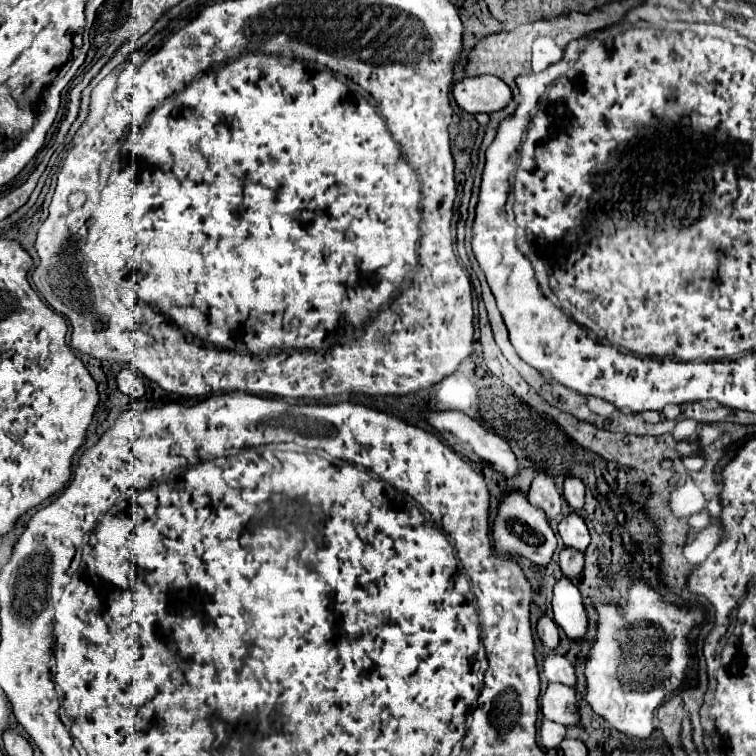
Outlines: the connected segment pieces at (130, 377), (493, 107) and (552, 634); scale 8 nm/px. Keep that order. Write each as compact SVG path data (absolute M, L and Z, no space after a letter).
M124 368L120 374L118 374L118 388L128 394L130 398L142 398L144 396L144 382L142 378L130 370L130 368Z
M496 76L464 78L454 84L452 94L458 106L470 114L492 114L504 110L512 100L512 90Z
M544 616L544 618L538 620L536 630L538 630L538 636L540 636L540 640L544 642L546 648L550 648L550 650L556 650L558 648L558 644L560 644L558 626L548 616Z

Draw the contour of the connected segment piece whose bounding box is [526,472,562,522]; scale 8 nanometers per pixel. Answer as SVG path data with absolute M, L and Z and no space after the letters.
M536 474L530 492L528 492L528 502L540 510L546 512L548 520L556 520L560 516L560 506L562 506L562 496L554 484L554 480L546 474Z

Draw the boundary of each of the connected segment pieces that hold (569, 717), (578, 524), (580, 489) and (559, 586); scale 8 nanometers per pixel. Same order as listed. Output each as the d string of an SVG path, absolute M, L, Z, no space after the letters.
M548 684L540 700L540 708L546 720L558 722L562 726L572 726L580 722L576 690L564 684Z
M578 514L566 516L558 524L558 534L560 534L560 538L562 538L566 548L574 548L578 552L584 552L588 548L588 544L590 544L588 528L586 528L584 520Z
M566 478L564 498L572 506L572 510L582 510L584 508L584 484L578 478Z
M568 578L556 582L552 608L554 622L566 632L566 636L574 642L582 642L588 632L588 614L580 590Z

